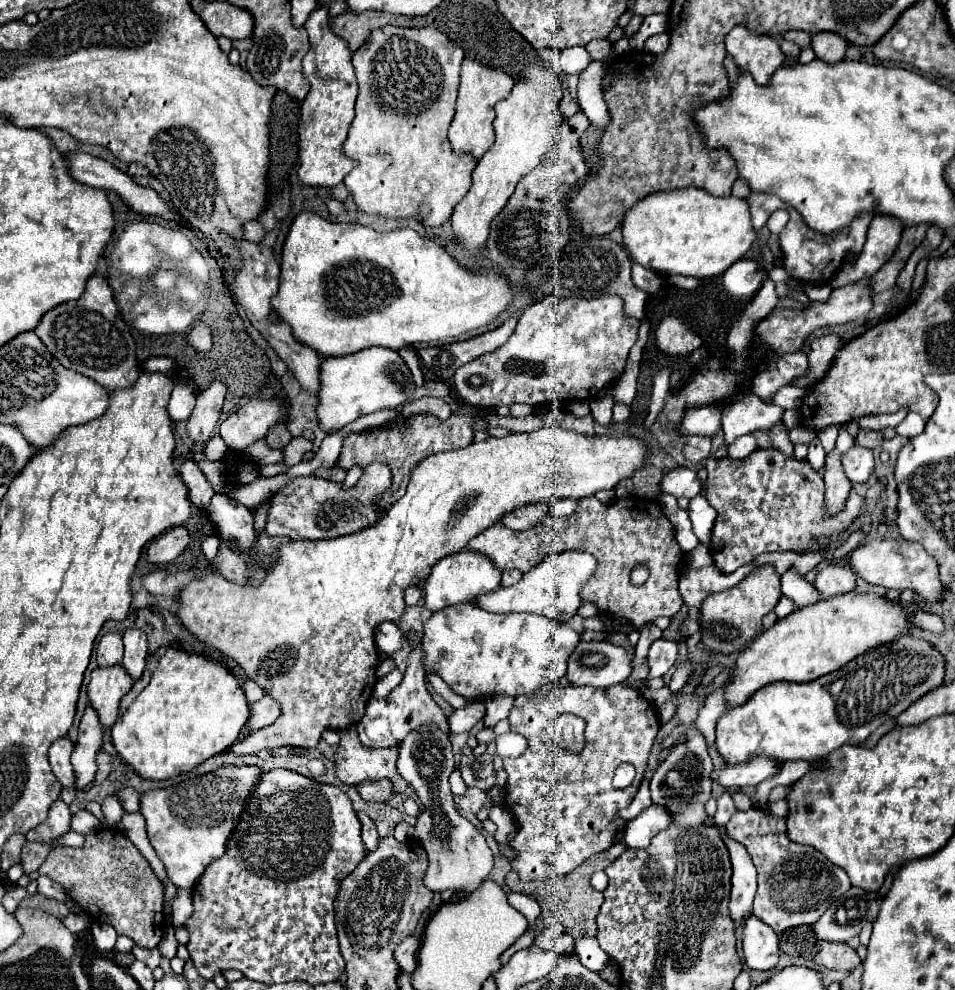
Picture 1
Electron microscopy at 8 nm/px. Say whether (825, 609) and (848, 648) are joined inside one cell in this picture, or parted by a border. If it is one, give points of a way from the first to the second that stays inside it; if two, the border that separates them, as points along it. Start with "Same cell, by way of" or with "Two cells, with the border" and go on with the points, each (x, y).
Same cell, by way of (830, 631)

